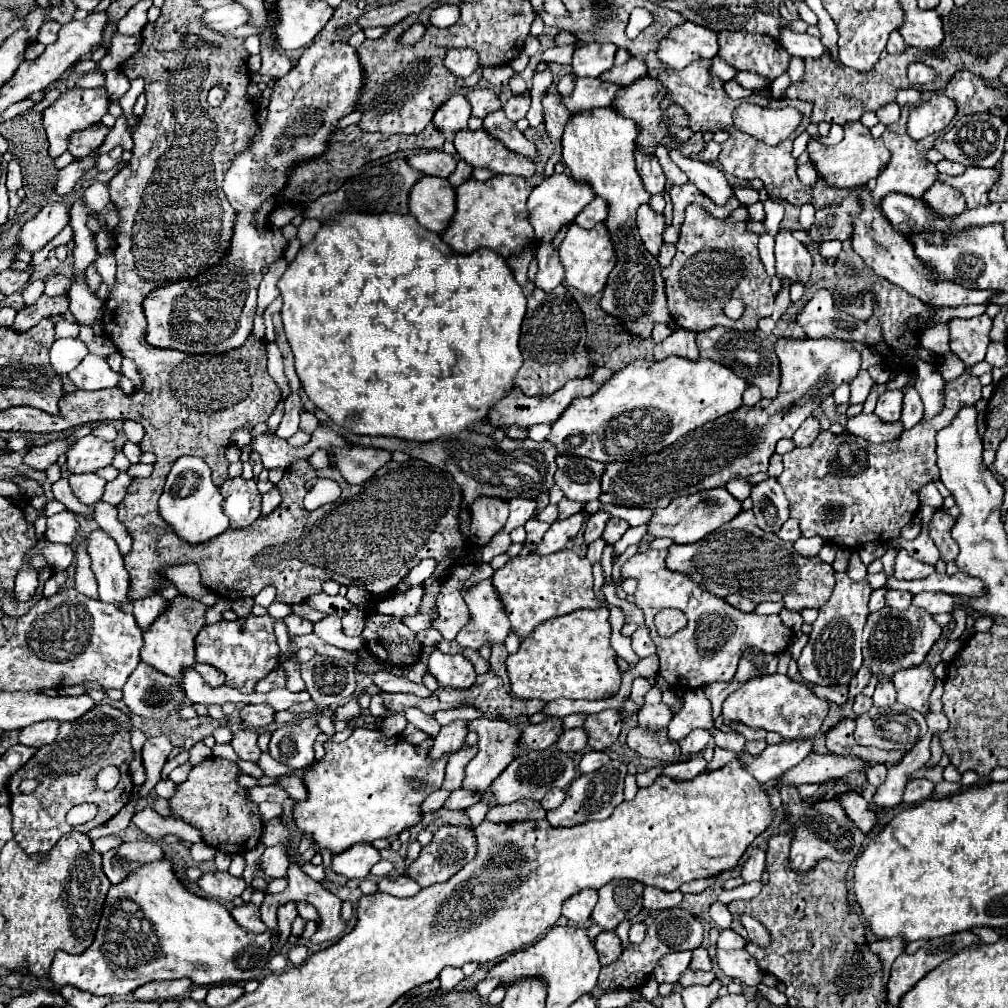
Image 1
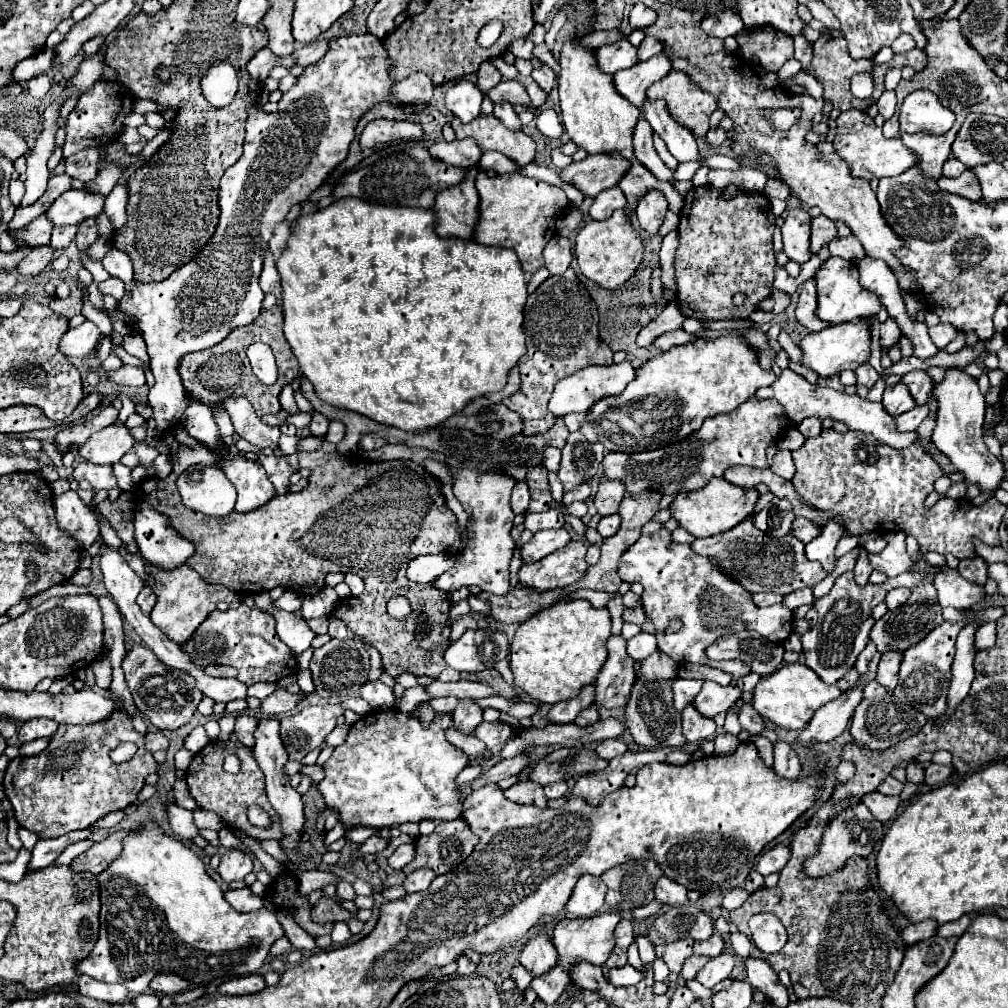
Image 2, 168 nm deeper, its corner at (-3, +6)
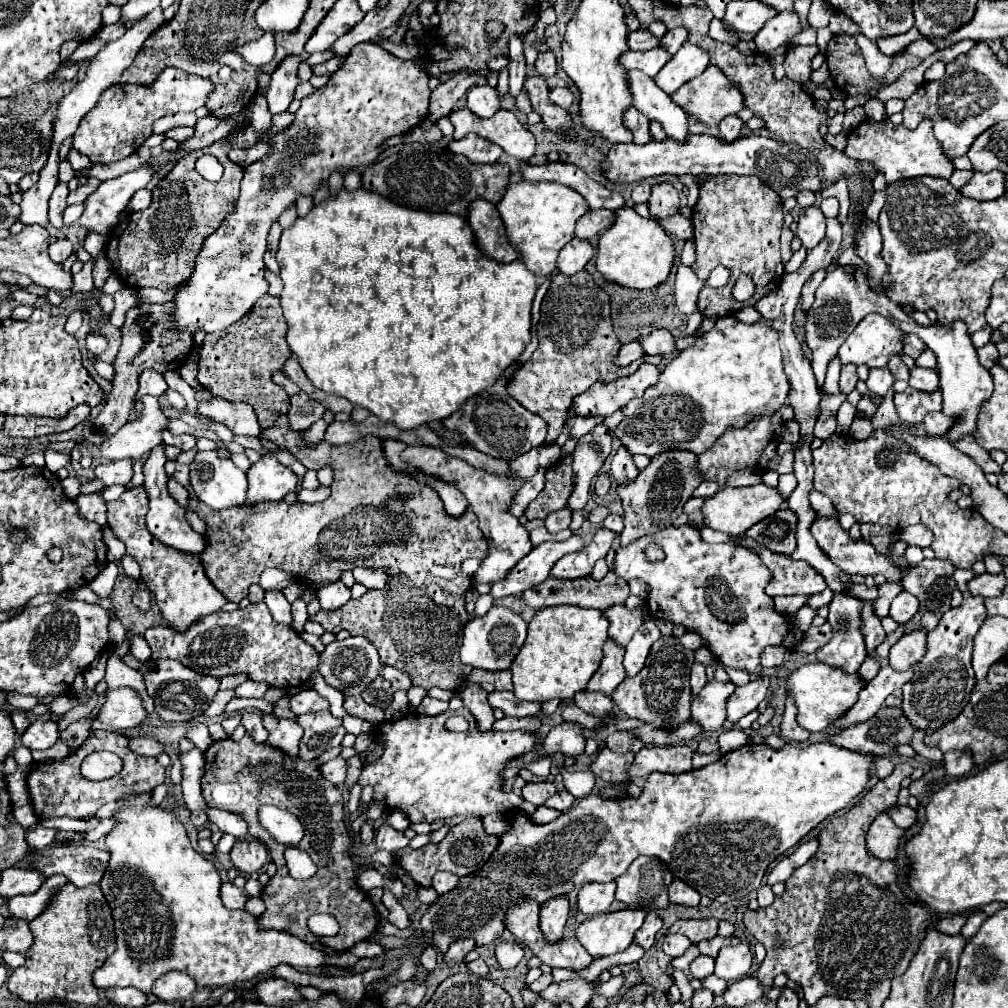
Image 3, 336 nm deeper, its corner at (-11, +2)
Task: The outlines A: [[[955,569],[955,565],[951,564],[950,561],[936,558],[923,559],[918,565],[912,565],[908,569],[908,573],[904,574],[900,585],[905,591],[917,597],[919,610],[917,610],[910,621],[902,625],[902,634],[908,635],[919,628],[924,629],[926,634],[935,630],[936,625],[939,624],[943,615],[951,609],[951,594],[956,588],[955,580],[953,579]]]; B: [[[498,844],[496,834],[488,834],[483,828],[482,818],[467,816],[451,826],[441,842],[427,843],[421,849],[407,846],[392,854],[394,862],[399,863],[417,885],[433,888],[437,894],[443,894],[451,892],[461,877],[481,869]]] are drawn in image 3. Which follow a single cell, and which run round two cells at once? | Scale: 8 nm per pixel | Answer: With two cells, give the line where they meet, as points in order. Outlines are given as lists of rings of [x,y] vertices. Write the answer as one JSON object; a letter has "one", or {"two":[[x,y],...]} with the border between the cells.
{"A":"one","B":{"two":[[459,878],[454,872],[439,870],[431,878],[430,886]]}}

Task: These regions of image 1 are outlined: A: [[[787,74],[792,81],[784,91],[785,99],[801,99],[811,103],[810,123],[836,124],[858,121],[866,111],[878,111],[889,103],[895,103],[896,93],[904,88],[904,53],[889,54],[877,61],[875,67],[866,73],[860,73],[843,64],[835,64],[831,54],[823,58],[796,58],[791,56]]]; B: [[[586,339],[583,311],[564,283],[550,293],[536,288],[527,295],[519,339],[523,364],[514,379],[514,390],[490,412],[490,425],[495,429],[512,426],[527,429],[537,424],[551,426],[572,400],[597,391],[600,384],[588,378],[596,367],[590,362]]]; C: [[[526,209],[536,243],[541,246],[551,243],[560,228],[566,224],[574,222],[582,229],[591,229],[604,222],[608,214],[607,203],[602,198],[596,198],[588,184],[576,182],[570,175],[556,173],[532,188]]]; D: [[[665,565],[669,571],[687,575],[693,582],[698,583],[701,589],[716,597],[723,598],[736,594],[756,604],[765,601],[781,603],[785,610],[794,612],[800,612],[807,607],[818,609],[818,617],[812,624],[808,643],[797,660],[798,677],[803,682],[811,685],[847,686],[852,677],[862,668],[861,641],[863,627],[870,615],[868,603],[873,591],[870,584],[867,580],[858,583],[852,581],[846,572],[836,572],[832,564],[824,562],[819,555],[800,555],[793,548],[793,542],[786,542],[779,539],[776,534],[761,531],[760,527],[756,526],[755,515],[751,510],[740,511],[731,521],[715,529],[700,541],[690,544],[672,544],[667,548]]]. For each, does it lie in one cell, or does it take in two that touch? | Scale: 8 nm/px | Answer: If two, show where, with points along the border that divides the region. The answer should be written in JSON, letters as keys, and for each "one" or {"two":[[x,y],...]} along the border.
{"A":{"two":[[804,60],[803,78],[799,82],[792,84]]},"B":{"two":[[587,377],[572,378],[553,392],[542,395],[528,395],[517,386],[515,387]]},"C":{"two":[[594,196],[579,211],[573,221]]},"D":{"two":[[837,572],[834,575],[835,583],[830,596],[818,609]]}}

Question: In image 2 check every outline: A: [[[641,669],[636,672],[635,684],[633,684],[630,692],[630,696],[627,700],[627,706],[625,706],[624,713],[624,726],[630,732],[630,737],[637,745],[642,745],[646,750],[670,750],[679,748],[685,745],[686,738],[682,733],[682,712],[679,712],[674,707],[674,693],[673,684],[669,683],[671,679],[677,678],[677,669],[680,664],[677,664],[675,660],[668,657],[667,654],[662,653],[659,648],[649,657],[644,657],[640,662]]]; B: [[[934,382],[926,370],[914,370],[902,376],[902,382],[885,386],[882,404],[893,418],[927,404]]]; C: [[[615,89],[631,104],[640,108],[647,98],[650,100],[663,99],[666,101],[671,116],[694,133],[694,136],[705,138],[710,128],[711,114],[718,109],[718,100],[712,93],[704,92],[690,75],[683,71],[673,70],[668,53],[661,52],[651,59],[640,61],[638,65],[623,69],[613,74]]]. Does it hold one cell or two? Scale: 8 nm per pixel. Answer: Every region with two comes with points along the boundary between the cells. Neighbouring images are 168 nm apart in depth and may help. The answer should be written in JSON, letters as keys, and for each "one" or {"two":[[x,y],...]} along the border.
{"A":"one","B":{"two":[[902,381],[910,394],[917,406]]},"C":{"two":[[672,70],[662,79],[657,80],[645,92],[646,97]]}}

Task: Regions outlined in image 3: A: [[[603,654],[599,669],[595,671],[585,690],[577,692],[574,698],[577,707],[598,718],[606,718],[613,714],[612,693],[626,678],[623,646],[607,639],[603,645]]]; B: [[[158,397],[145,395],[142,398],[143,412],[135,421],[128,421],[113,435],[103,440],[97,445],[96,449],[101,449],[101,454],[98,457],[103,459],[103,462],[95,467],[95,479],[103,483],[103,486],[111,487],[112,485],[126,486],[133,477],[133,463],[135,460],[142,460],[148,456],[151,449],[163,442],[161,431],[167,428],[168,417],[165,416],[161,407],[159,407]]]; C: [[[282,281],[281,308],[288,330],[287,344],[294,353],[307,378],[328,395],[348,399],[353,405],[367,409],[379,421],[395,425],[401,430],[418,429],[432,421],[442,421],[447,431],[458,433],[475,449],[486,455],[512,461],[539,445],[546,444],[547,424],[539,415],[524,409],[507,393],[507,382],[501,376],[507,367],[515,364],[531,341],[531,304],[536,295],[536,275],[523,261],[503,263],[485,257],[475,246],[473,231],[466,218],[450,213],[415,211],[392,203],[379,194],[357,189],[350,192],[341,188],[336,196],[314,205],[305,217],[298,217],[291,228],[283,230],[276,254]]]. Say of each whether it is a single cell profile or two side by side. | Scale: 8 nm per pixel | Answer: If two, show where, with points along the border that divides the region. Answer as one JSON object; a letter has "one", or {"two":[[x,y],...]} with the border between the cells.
{"A":{"two":[[584,690],[597,691],[611,697]]},"B":{"two":[[103,461],[122,458],[130,458],[133,461]]},"C":{"two":[[500,377],[486,388],[470,396],[455,412],[441,420]]}}

